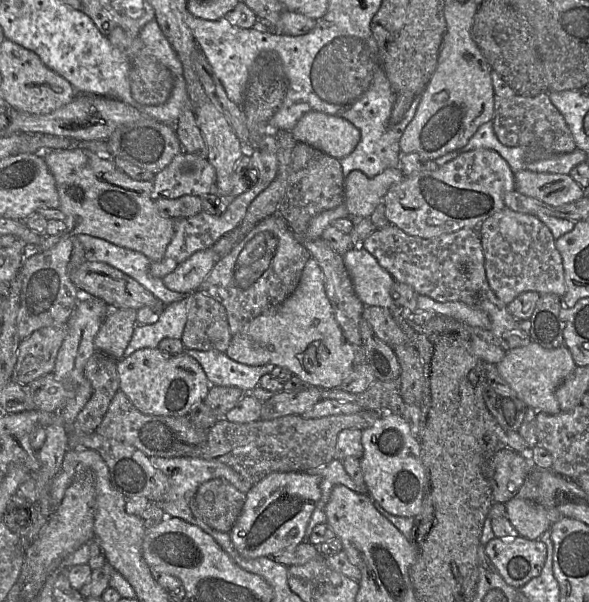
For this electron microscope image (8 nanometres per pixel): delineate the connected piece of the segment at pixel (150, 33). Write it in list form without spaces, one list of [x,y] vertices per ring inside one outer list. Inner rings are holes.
[[[153,19],[144,25],[140,31],[139,38],[143,42],[145,54],[152,55],[171,71],[174,78],[174,84],[171,91],[171,94],[173,95],[177,81],[180,80],[180,77],[183,77],[182,63],[162,32],[156,19]]]

